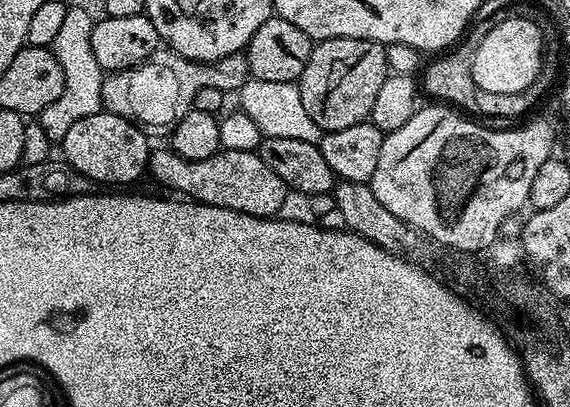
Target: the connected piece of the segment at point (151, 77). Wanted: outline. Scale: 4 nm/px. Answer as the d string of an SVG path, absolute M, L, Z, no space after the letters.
M158 50L138 66L105 75L102 86L103 111L126 118L148 133L149 137L167 137L177 120L192 111L194 94L198 94L198 90L214 86L226 94L232 94L249 78L248 58L244 52L235 52L211 64L200 64L196 60L182 58L171 50Z

